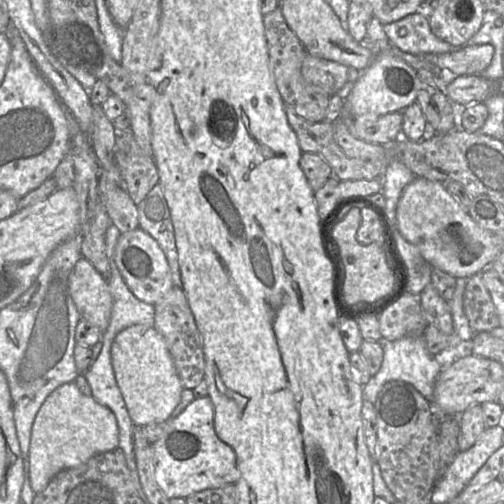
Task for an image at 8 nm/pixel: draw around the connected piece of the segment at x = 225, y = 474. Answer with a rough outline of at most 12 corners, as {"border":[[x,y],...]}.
{"border":[[210,397],[168,421],[153,447],[167,499],[235,485],[234,450]]}

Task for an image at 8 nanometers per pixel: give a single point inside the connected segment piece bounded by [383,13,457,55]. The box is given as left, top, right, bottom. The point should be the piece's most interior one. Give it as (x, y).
(412, 34)

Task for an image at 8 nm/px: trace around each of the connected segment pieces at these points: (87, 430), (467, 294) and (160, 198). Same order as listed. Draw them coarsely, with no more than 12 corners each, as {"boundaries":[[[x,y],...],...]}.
{"boundaries":[[[75,382],[57,387],[32,426],[34,493],[119,446],[114,413]],[[480,274],[467,281],[463,309],[475,332],[500,325]],[[160,183],[137,205],[138,227],[159,244],[182,288],[174,228]]]}

